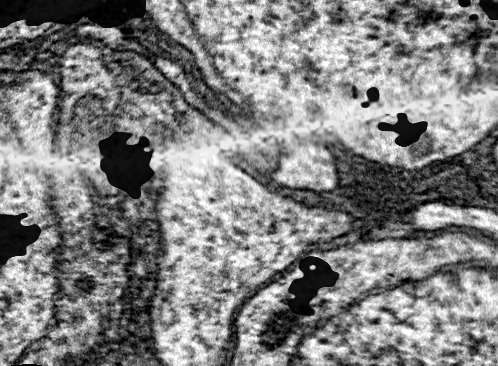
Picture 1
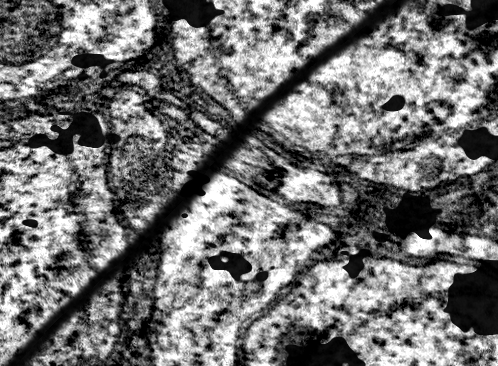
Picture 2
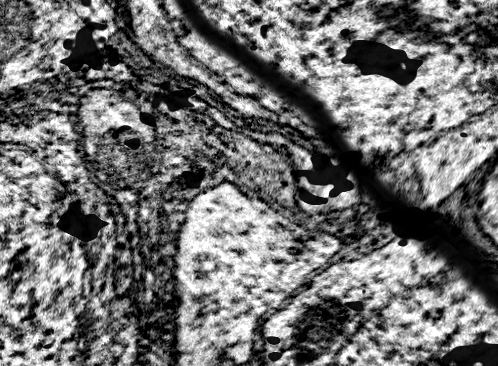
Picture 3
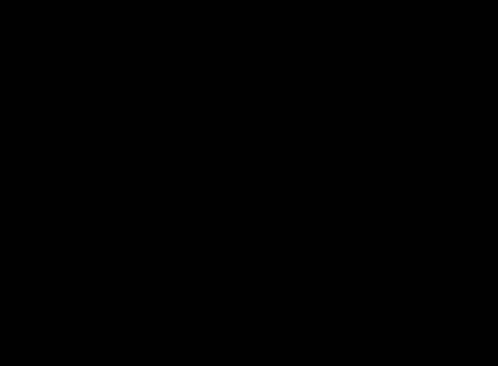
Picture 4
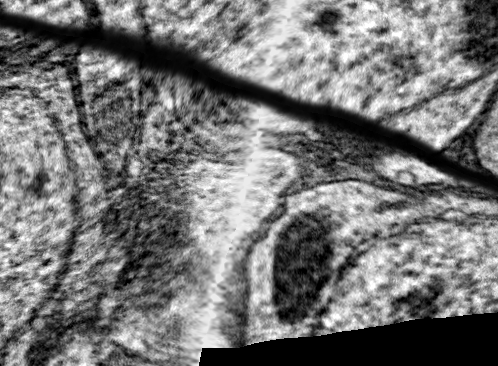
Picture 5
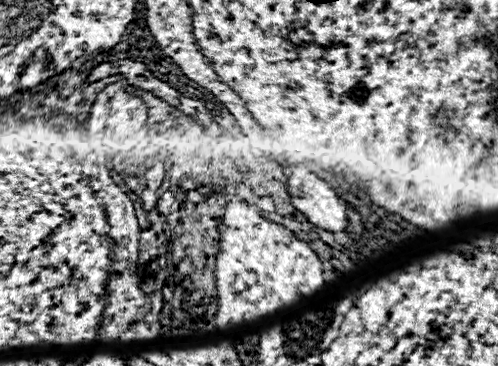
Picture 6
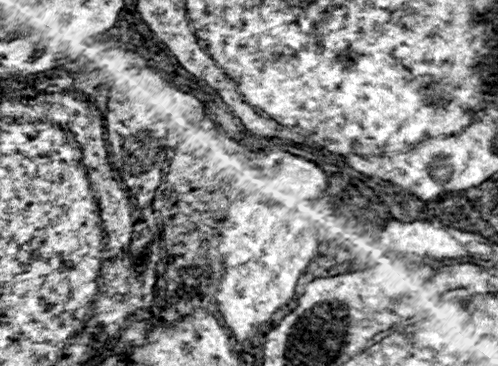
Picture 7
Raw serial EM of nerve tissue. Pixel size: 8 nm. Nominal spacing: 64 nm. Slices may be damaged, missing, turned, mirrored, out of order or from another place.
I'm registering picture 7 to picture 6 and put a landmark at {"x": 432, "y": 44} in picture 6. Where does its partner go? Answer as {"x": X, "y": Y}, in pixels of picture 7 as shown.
{"x": 428, "y": 19}

